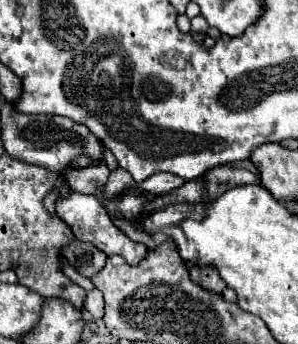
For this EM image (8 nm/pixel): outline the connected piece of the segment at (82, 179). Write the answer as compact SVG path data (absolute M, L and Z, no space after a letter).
M106 162L92 164L84 170L64 171L64 178L72 190L88 195L96 195L98 188L106 184L108 176L110 176L110 168L106 166Z

